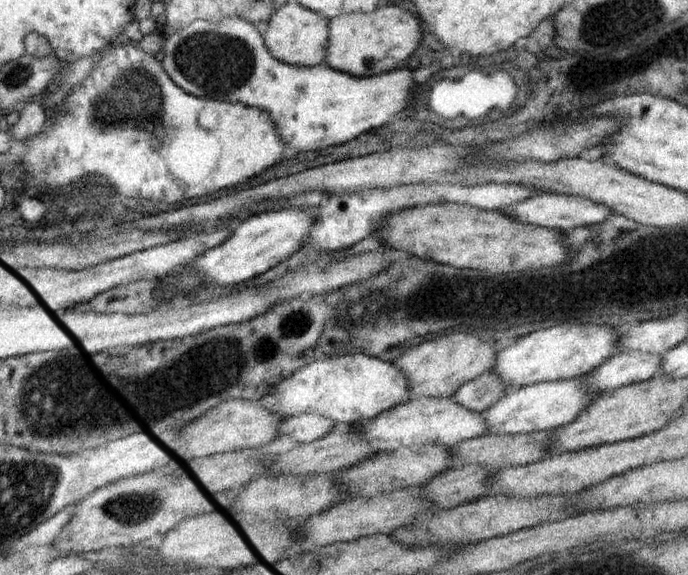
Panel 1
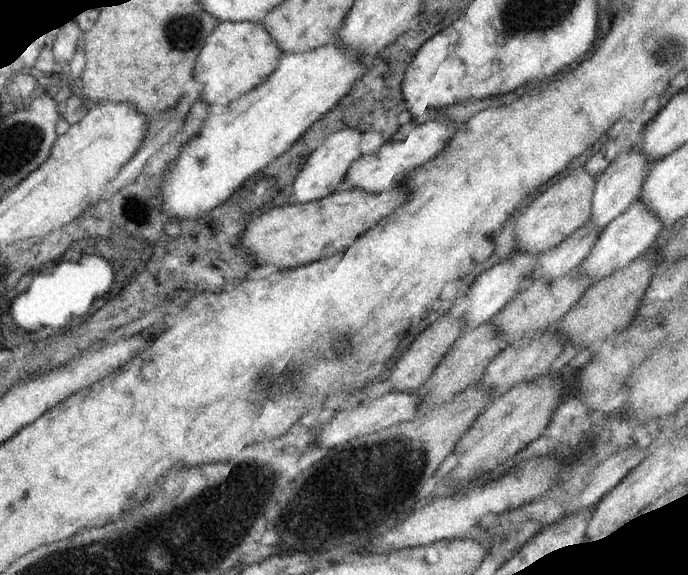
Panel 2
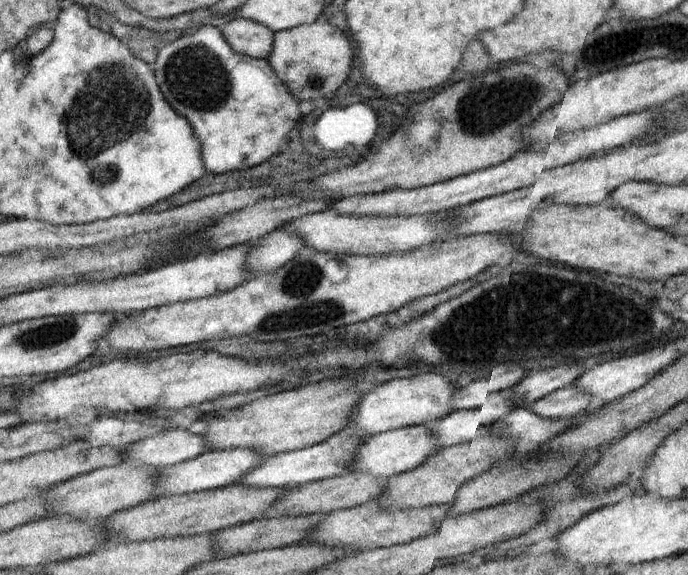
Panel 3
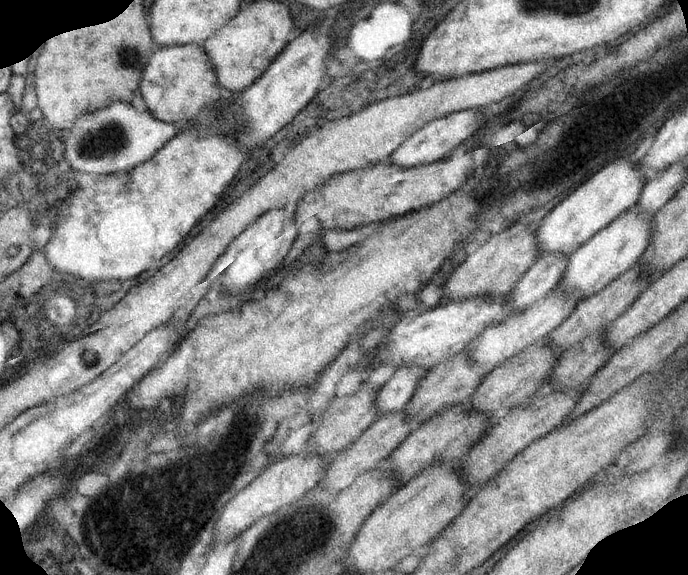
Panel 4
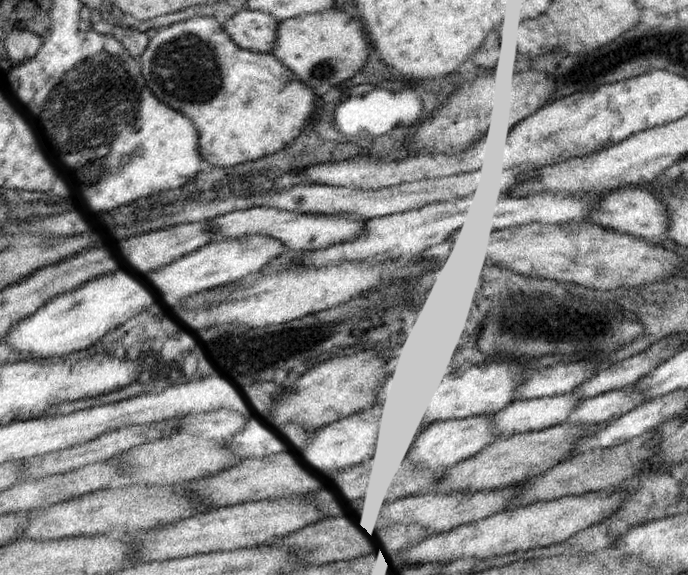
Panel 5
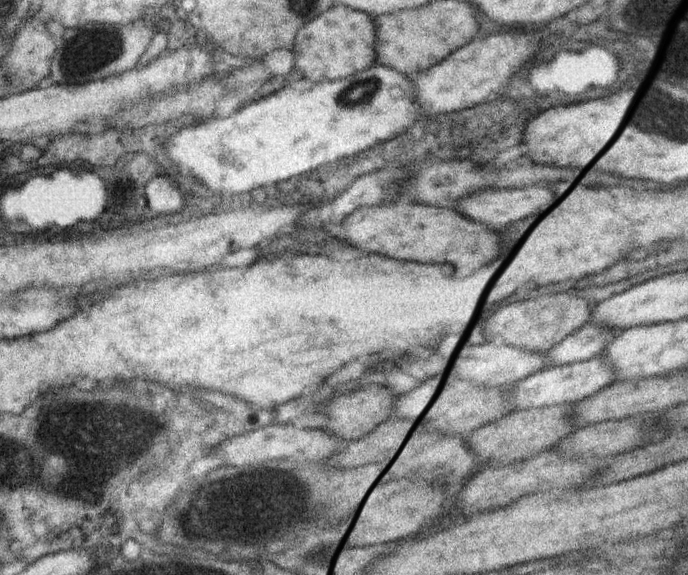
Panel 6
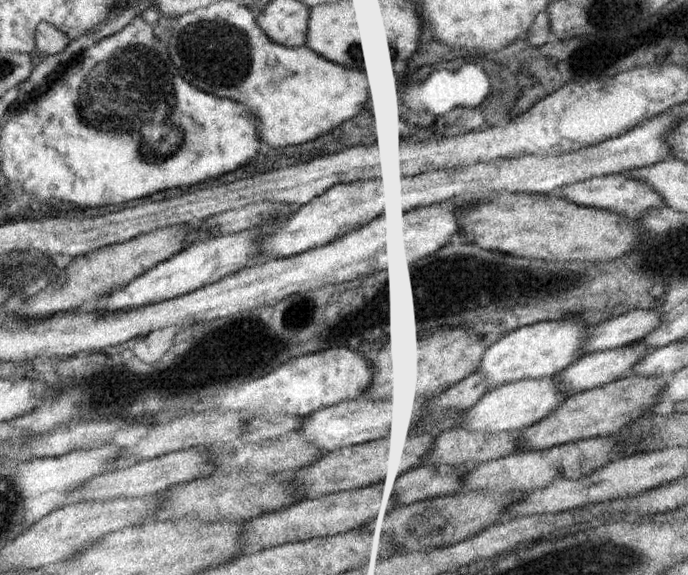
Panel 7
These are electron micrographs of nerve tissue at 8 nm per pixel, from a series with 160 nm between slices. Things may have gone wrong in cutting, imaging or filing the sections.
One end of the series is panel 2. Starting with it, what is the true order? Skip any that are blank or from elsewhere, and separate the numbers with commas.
2, 6, 4, 1, 7, 5, 3

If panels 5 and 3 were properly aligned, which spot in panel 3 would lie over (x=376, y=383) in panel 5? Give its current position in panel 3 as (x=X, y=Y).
(x=402, y=390)

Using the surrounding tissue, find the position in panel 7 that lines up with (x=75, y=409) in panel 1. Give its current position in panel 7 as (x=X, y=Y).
(x=72, y=415)

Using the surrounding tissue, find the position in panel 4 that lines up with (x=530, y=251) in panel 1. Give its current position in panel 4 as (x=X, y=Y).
(x=486, y=161)

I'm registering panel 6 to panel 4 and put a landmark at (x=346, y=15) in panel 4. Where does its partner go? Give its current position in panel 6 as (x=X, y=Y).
(x=504, y=52)

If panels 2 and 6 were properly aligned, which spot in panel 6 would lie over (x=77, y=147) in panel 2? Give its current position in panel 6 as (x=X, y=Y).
(x=177, y=64)

